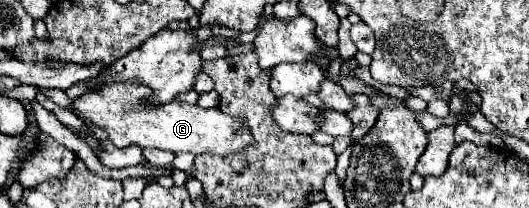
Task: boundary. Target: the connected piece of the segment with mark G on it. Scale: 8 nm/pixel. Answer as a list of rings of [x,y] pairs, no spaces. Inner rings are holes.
[[[107,83],[99,91],[89,91],[71,103],[71,111],[81,121],[91,121],[95,127],[109,135],[115,147],[127,147],[137,143],[141,147],[155,147],[163,151],[191,151],[201,153],[235,153],[251,143],[251,133],[241,119],[223,115],[219,109],[201,109],[199,105],[189,105],[173,99],[171,103],[151,103],[151,89],[141,83]]]

